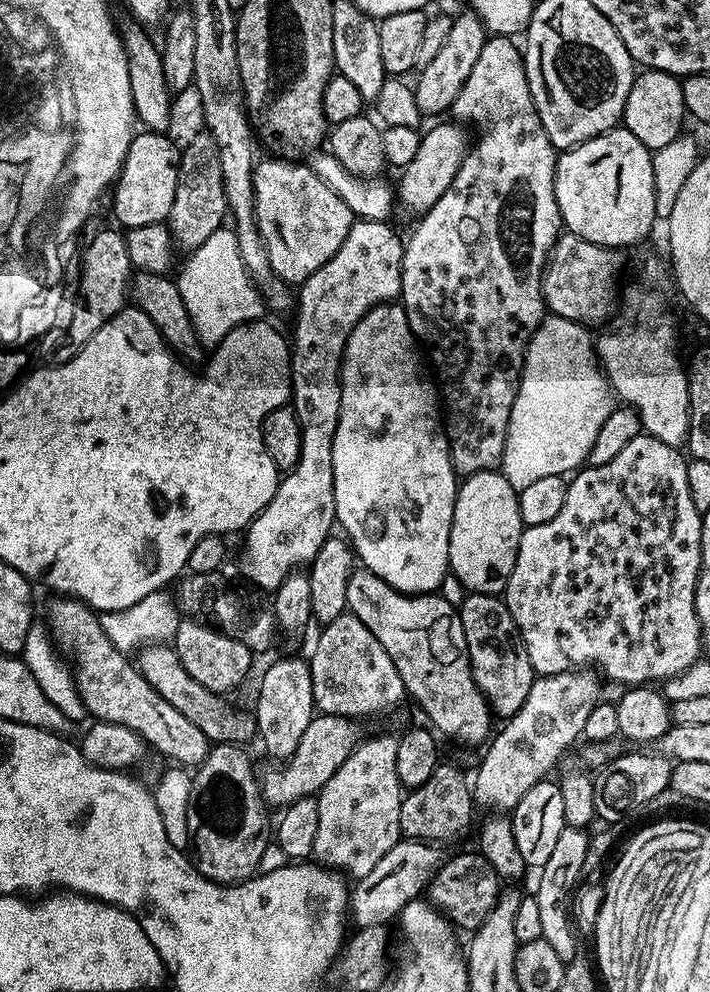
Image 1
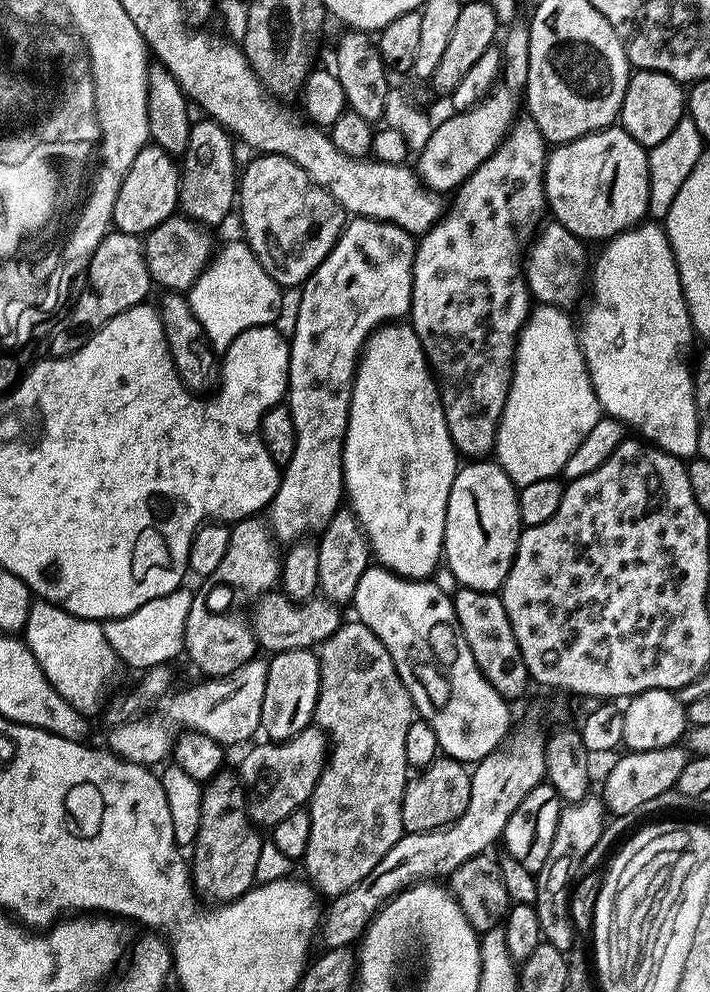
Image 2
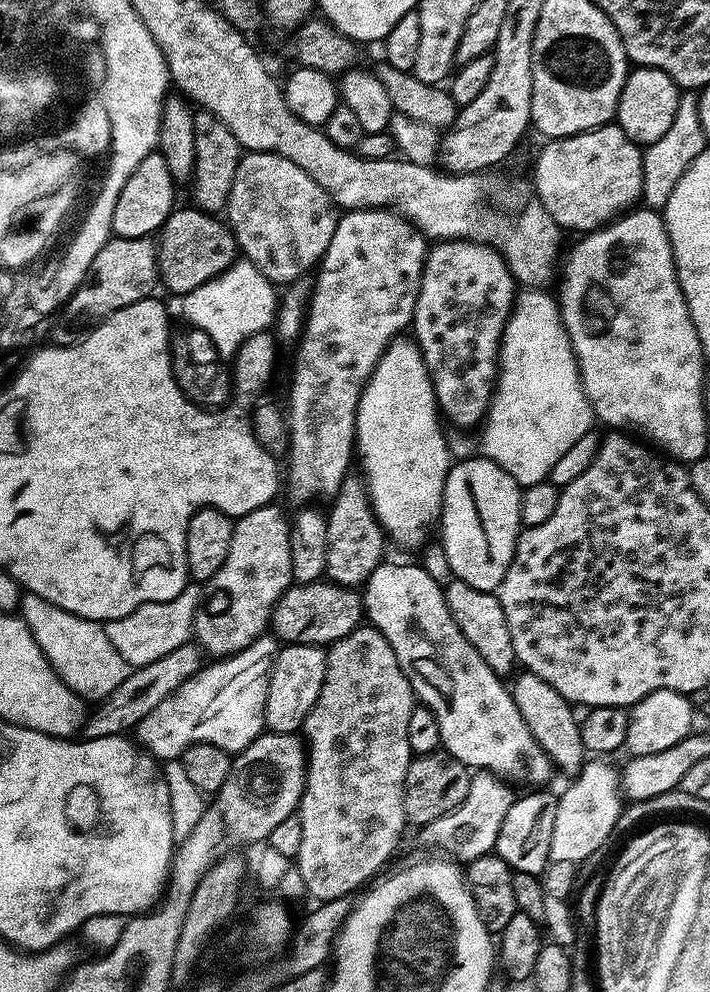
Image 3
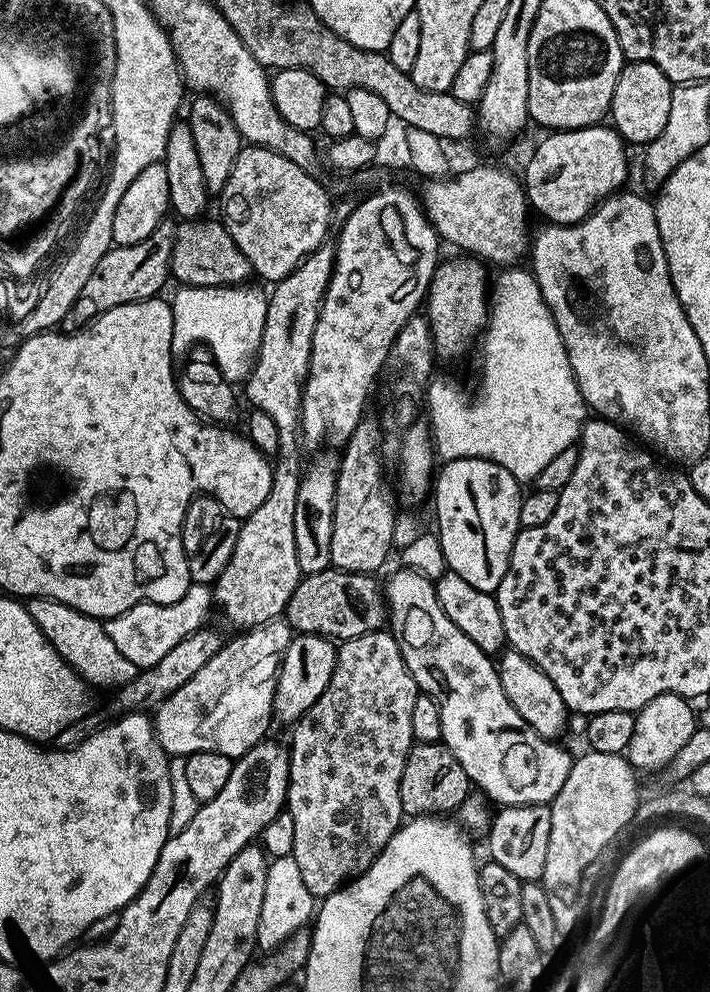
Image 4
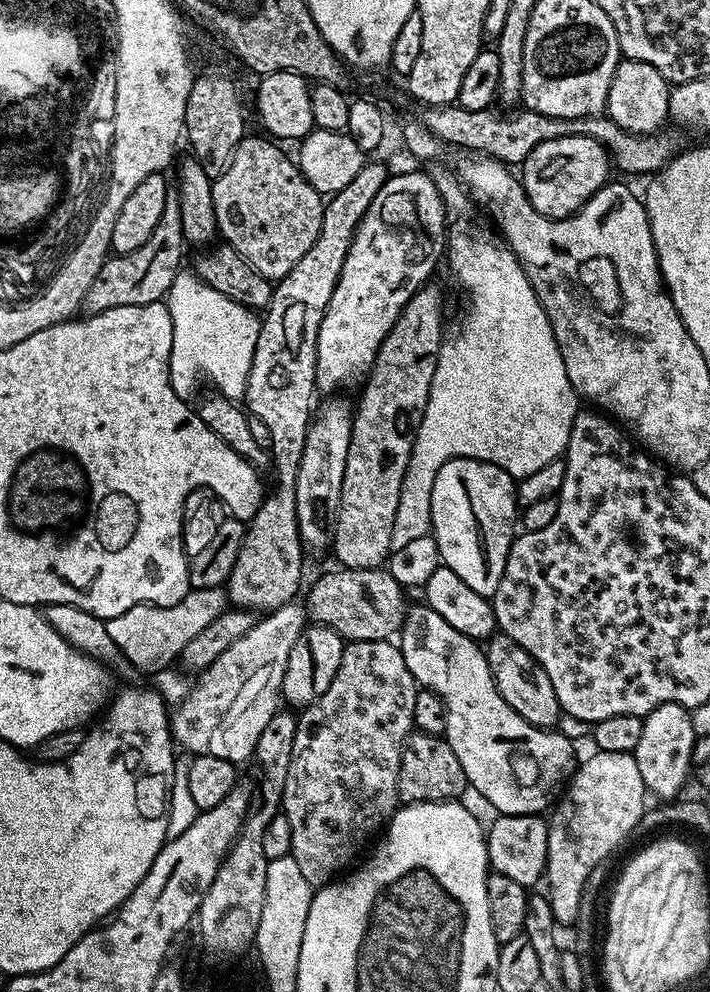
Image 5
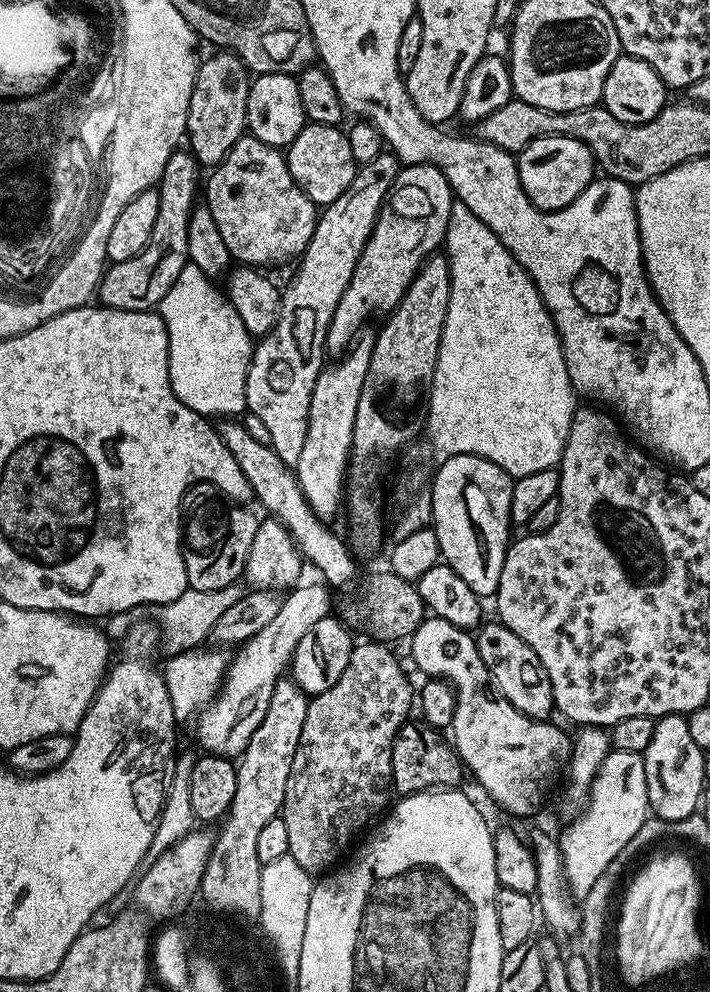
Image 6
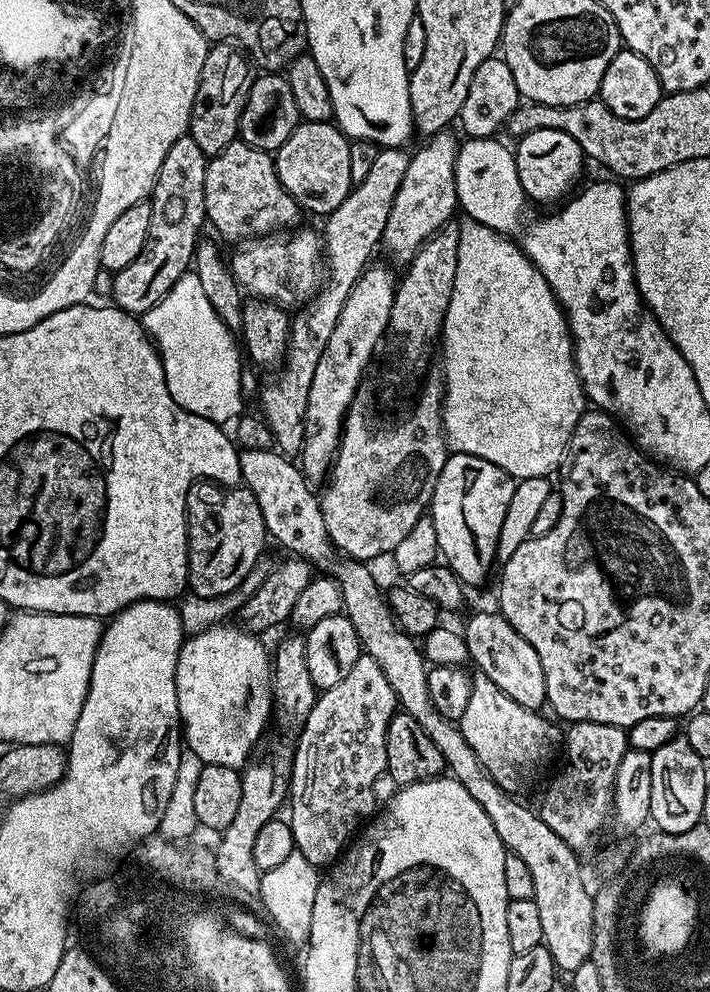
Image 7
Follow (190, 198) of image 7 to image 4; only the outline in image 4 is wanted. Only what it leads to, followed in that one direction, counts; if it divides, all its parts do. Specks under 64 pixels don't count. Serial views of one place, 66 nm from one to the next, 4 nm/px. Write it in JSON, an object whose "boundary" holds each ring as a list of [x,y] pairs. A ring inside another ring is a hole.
{"boundary":[[[165,222],[157,226],[154,234],[137,244],[127,246],[113,246],[94,266],[94,274],[86,286],[82,286],[82,294],[74,302],[68,312],[67,323],[72,326],[88,326],[95,321],[97,316],[104,312],[114,310],[114,306],[134,304],[139,300],[151,300],[159,297],[164,288],[164,283],[169,282],[172,247],[175,245],[177,225]]]}

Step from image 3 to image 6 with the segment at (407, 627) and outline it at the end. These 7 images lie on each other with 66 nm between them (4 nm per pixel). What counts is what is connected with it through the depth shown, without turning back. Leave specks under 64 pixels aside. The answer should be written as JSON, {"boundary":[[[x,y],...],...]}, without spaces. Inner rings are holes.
{"boundary":[[[429,615],[418,626],[417,630],[410,637],[410,644],[412,644],[412,660],[425,672],[424,676],[428,678],[443,678],[455,689],[456,693],[456,709],[454,710],[452,725],[450,727],[450,740],[454,745],[458,755],[460,755],[460,763],[470,773],[471,779],[475,783],[481,784],[486,790],[486,794],[490,794],[490,798],[494,798],[494,802],[505,813],[509,812],[512,816],[532,816],[544,804],[544,795],[552,788],[552,783],[556,780],[556,775],[563,773],[568,766],[568,757],[572,754],[572,740],[569,733],[563,732],[556,726],[549,724],[547,720],[532,720],[526,714],[522,714],[514,706],[510,706],[510,702],[503,698],[497,698],[491,691],[487,692],[484,687],[489,687],[490,677],[486,666],[482,662],[482,658],[476,649],[476,637],[471,631],[454,626],[450,622],[446,622],[442,618]]]}

